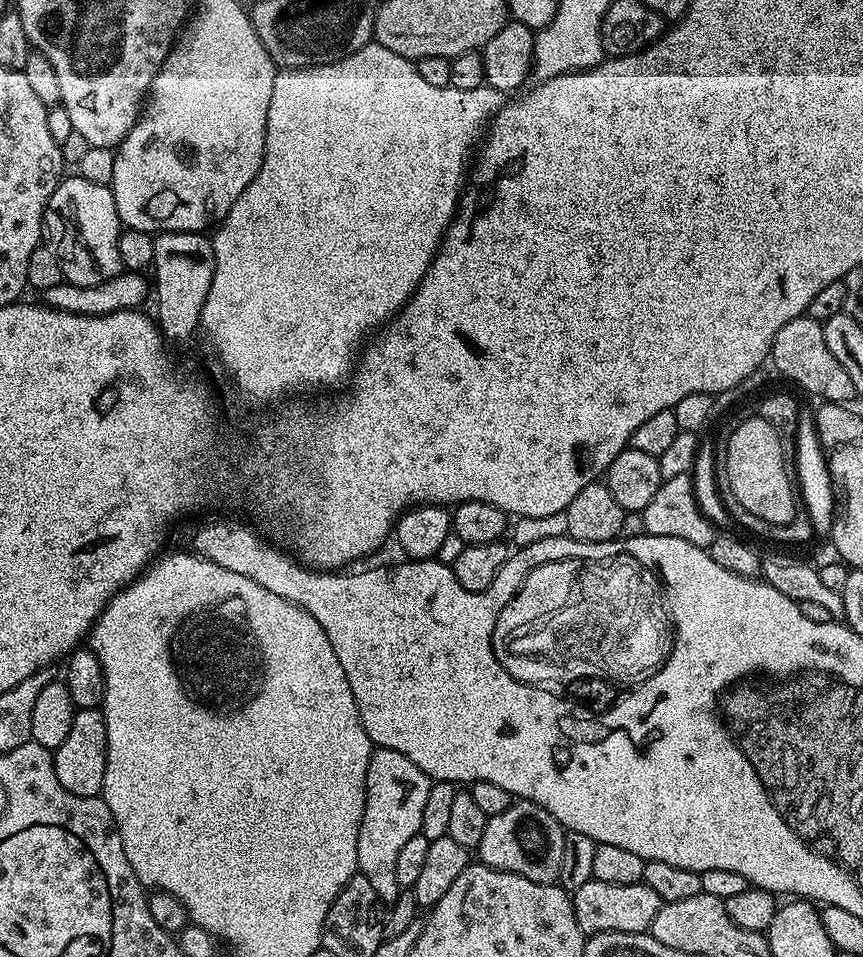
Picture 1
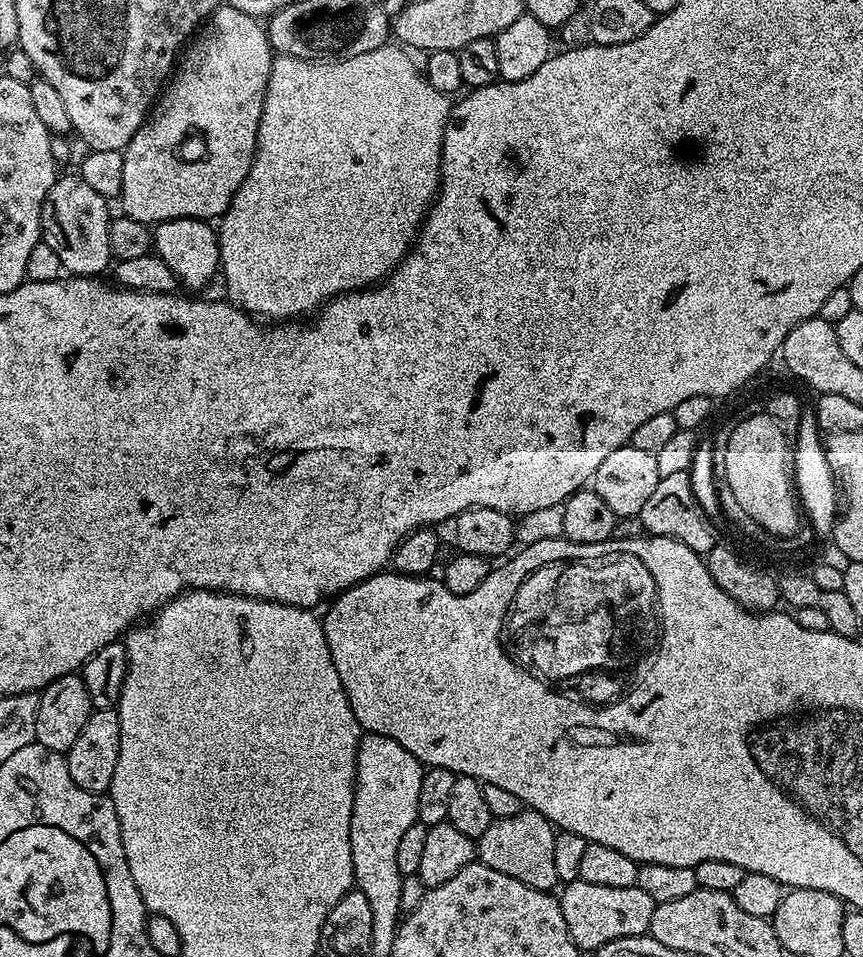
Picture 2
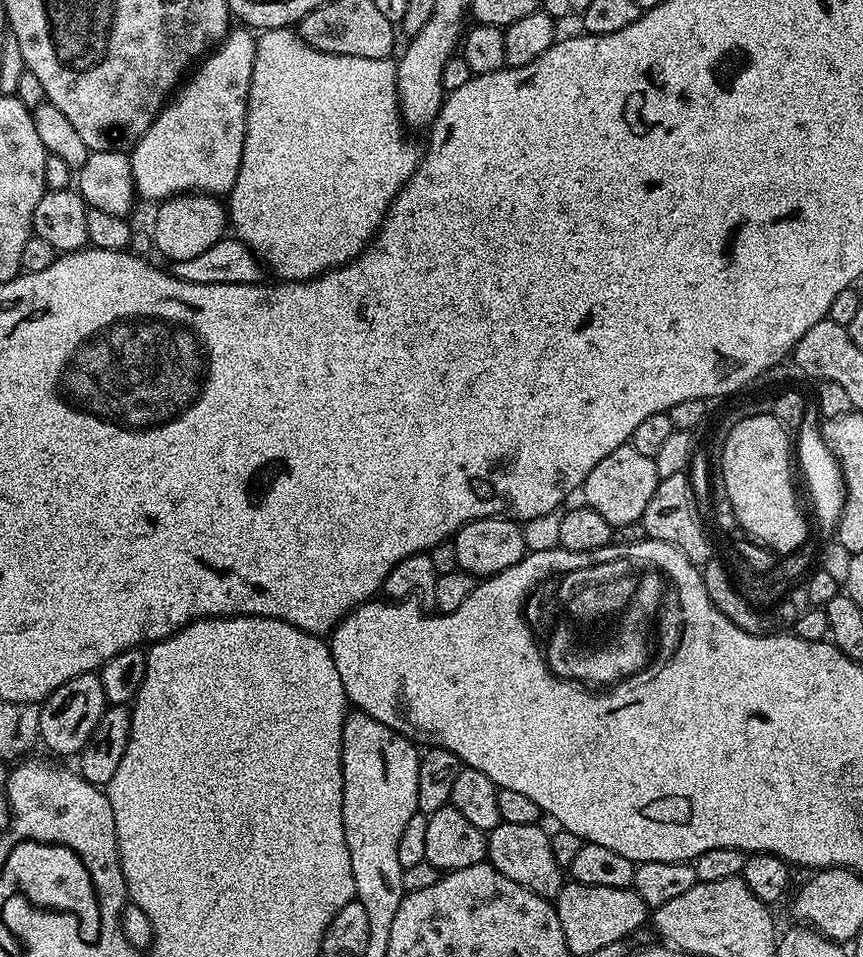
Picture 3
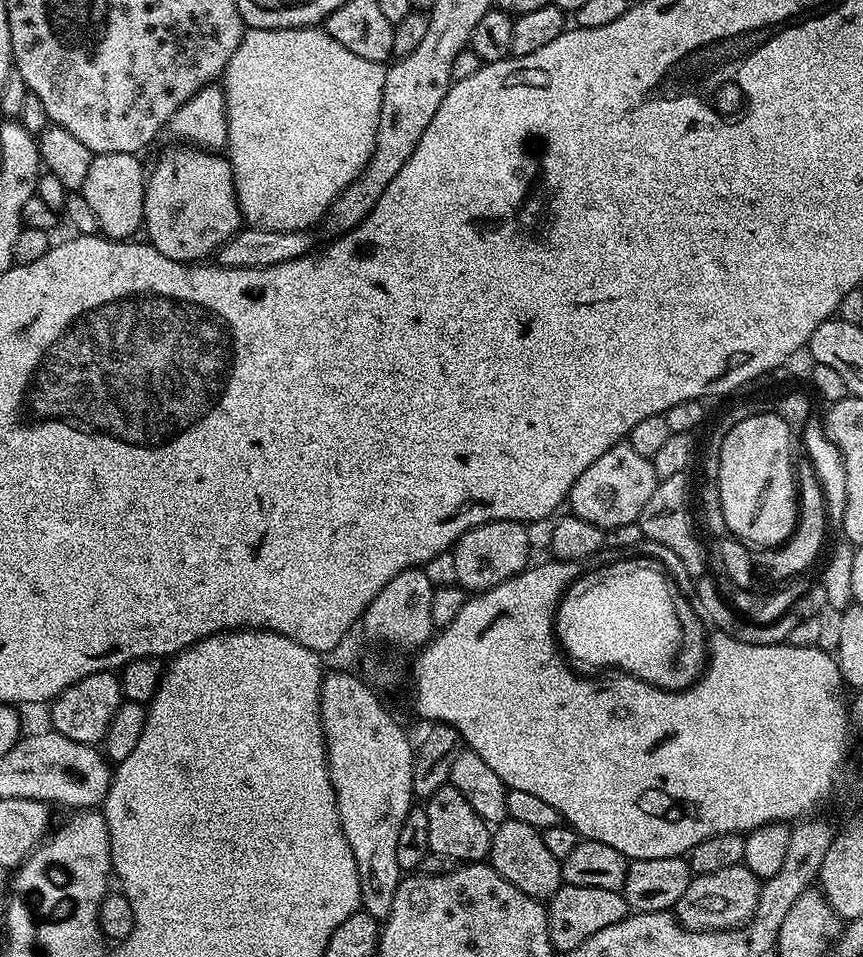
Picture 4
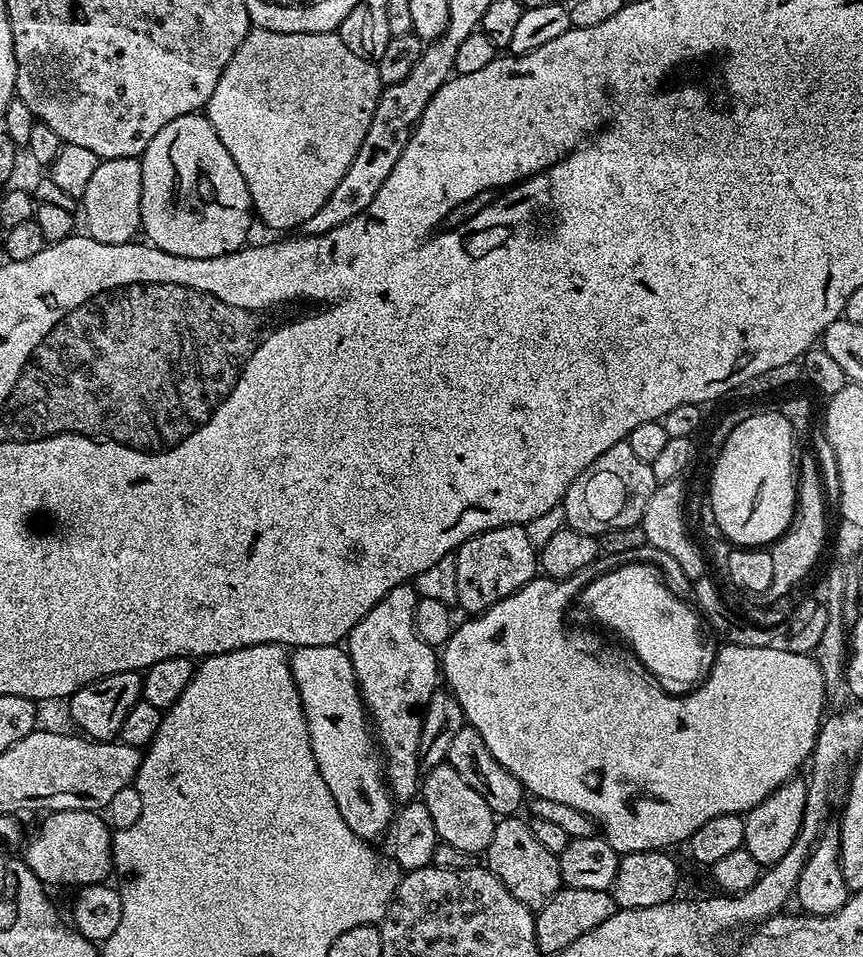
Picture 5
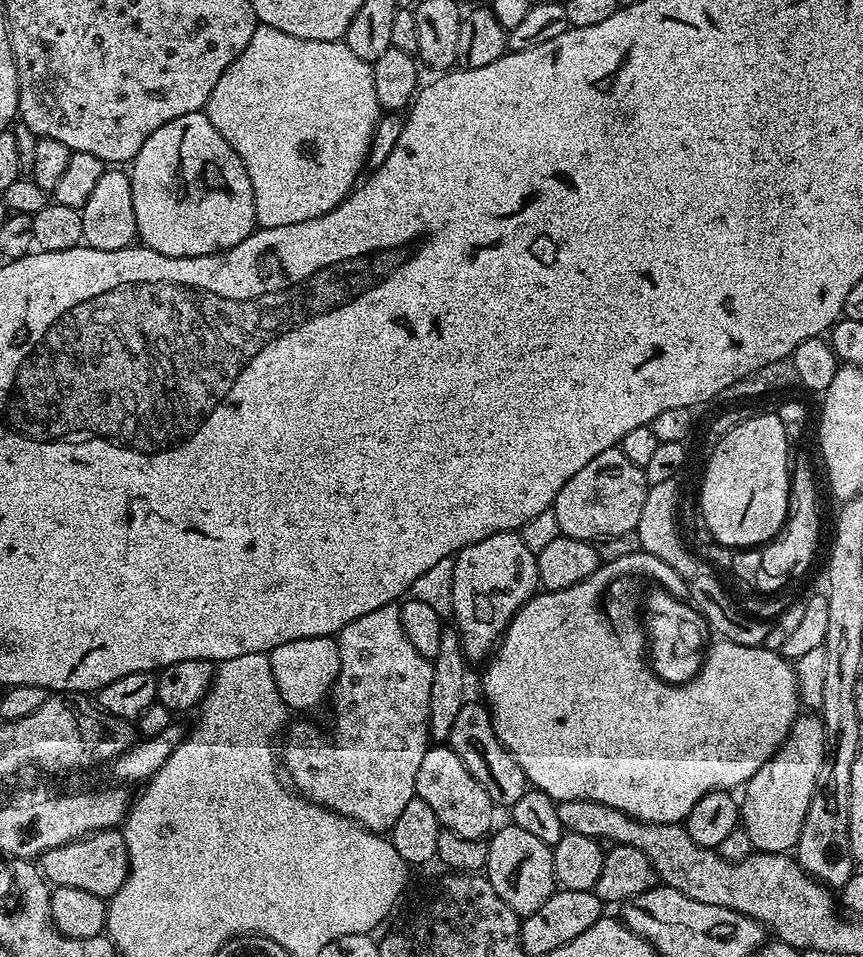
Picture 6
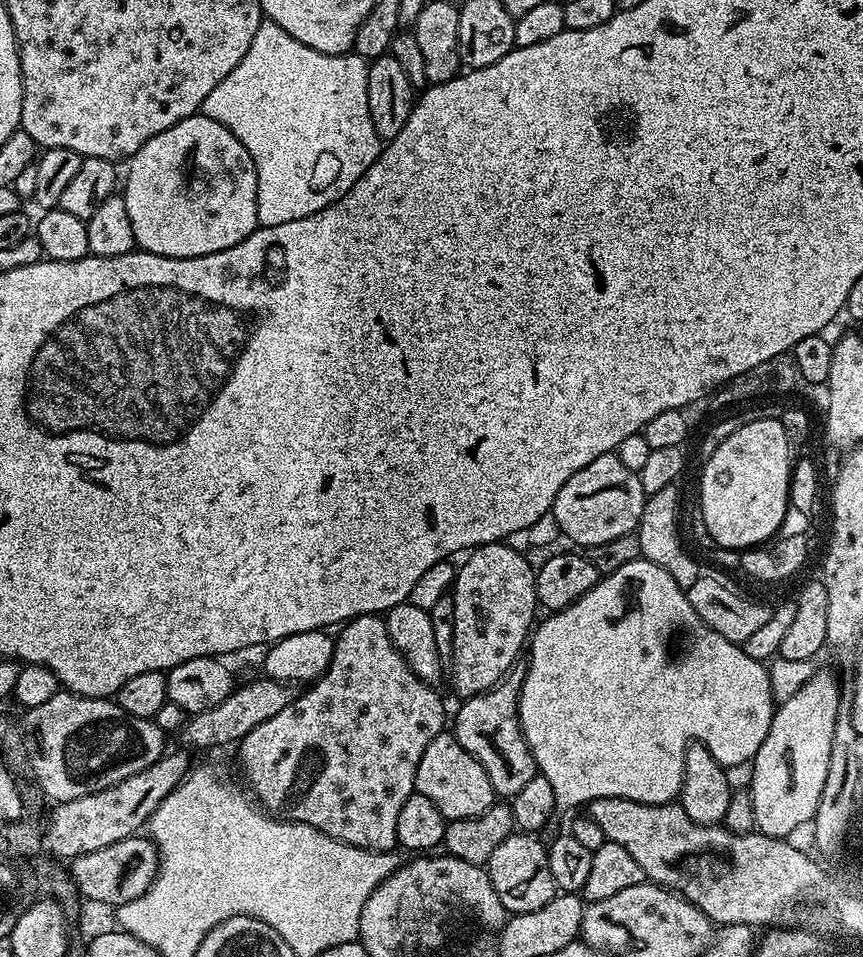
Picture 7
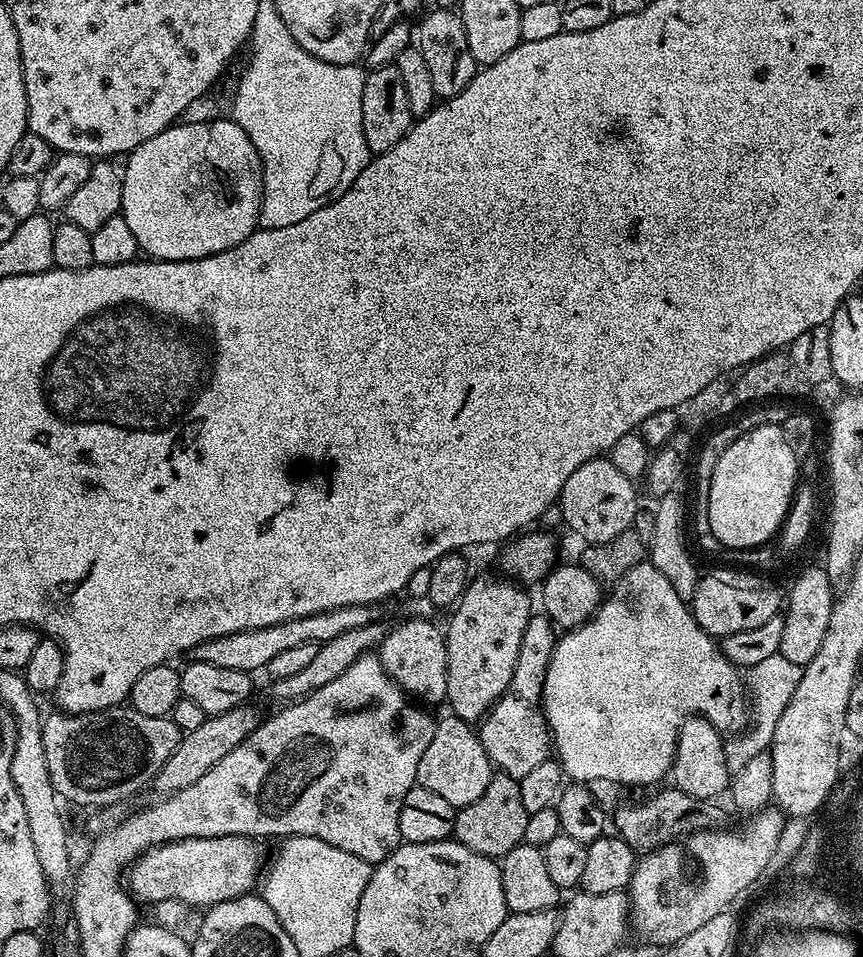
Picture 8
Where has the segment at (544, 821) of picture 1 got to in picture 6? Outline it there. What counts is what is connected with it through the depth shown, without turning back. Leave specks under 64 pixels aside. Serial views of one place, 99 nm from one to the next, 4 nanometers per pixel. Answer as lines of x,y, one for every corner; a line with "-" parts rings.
511,822
505,824
505,828
497,827
487,841
488,857
483,871
490,886
494,886
494,894
498,894
498,898
502,898
510,910
523,918
534,914
534,910
539,910
557,891
554,858
549,844
534,838
534,834
529,834
527,830
522,830
522,826

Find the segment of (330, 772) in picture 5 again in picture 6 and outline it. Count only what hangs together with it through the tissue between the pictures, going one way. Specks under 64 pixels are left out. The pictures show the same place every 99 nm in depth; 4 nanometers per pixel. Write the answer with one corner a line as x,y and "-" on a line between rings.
333,637
294,638
272,649
267,657
270,674
274,674
274,686
278,686
278,694
287,708
308,712
329,699
340,669
340,645

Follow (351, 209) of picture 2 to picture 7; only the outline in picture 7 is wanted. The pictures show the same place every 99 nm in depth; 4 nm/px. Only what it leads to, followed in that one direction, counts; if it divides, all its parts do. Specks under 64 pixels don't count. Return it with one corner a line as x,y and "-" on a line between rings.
264,18
261,19
258,26
258,34
254,34
254,42
250,42
250,50
246,50
246,54
242,54
242,62
238,62
238,66
234,66
234,70
230,70
230,74
226,74
226,78
222,78
222,82
218,82
218,86
214,86
214,90
210,90
210,94
206,94
200,112
206,118
214,118
214,122
226,126
226,130
230,130
230,134
234,134
238,138
238,142
242,142
242,146
246,146
246,150
250,150
250,158
254,158
254,166
258,174
258,218
256,223
259,227
282,226
286,222
306,218
326,206
330,206
335,200
342,199
352,189
354,182
358,182
358,178
362,178
362,174
366,174
368,167
380,157
382,141
380,135
374,130
374,122
370,122
368,65
369,61
360,54
335,56
334,54
322,54
318,50
310,50
310,46
298,42
298,38
290,38
290,34
286,34
286,30
282,30
282,26

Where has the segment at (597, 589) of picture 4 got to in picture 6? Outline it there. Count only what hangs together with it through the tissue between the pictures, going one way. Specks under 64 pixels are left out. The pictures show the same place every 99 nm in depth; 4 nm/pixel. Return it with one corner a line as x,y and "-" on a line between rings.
652,590
648,597
643,597
642,604
648,609
643,609
642,623
646,629
646,652
650,657
650,663
653,672
659,680
667,680
669,684
685,684
688,680
693,680
696,675
702,670
704,658
708,655
710,647
710,629
704,616
696,608
693,608
691,603
684,604
679,595
663,590

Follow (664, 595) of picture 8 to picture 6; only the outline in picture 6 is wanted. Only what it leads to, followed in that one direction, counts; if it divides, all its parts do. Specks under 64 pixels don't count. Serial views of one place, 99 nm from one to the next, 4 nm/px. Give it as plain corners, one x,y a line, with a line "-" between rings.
641,550
626,554
626,558
601,563
600,568
590,574
590,578
582,578
582,582
566,590
537,591
535,596
520,607
518,614
514,614
514,618
508,623
508,629
500,637
499,644
487,661
483,699
491,711
492,725
498,738
510,750
510,754
514,754
518,766
522,766
529,785
535,791
546,793
557,802
589,800
614,806
614,810
622,810
622,814
630,814
647,824
679,824
687,820
690,810
694,810
694,806
706,794
739,789
747,784
750,778
754,778
754,774
758,774
760,767
776,753
780,743
788,737
788,731
792,729
792,724
801,711
802,697
796,686
796,669
779,651
763,646
742,646
723,638
717,639
709,647
702,670
693,680
688,680
685,684
669,684
667,680
659,680
646,655
646,629
638,611
638,596
636,600
635,594
632,593
632,580
653,580
656,583
653,585
673,594
687,593
689,586
689,581
684,580
682,574
676,573
670,566
666,566
662,558
654,558
654,554

